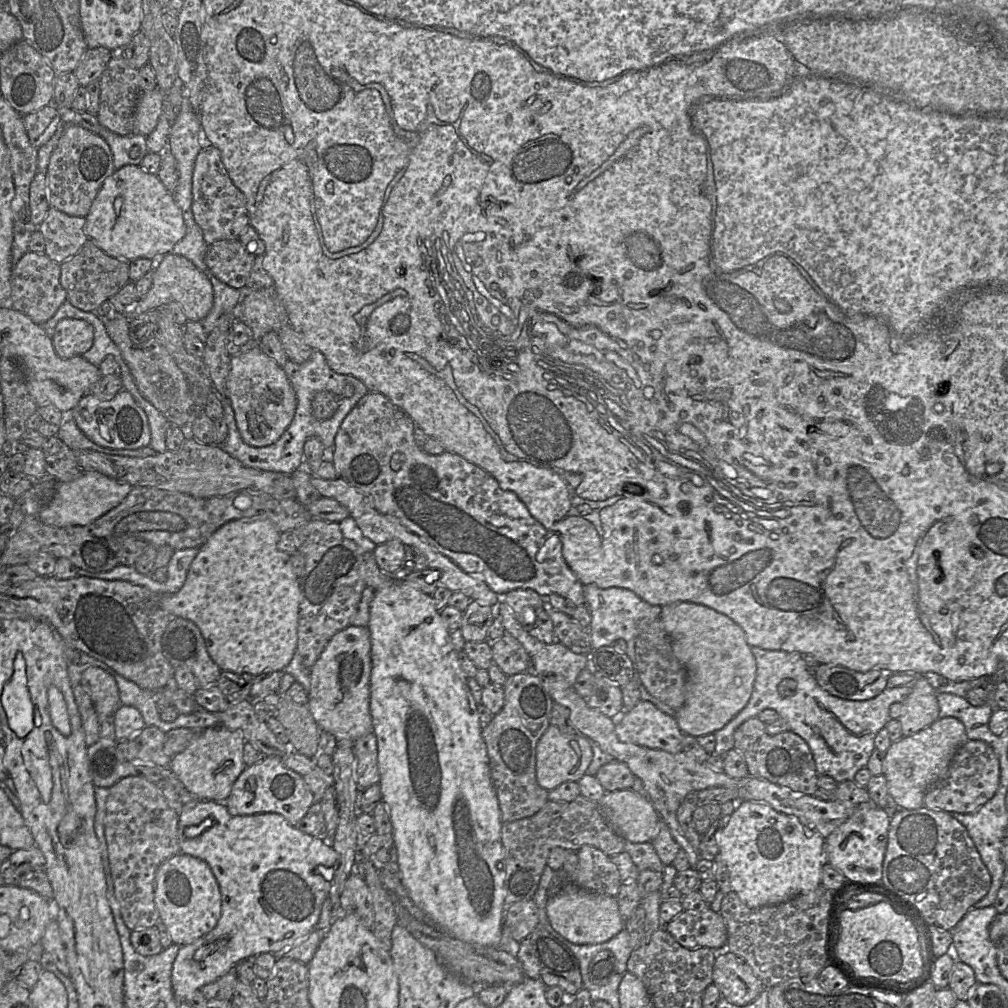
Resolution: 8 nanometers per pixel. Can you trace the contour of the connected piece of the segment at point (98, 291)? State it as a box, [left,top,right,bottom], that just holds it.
[60,239,129,312]

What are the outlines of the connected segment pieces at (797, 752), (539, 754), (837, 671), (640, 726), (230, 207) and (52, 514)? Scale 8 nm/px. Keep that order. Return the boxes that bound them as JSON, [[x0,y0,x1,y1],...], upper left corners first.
[[734,717,818,795],[536,725,593,791],[814,663,894,701],[615,700,683,754],[192,145,249,245],[37,471,132,527]]

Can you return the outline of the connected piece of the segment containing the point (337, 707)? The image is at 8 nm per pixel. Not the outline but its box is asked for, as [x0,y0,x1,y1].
[307,626,373,742]

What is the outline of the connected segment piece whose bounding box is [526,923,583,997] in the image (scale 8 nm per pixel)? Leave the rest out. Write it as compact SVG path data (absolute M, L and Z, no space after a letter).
M538 923L530 939L540 964L540 979L547 988L559 986L569 997L583 988L580 965L571 949Z

